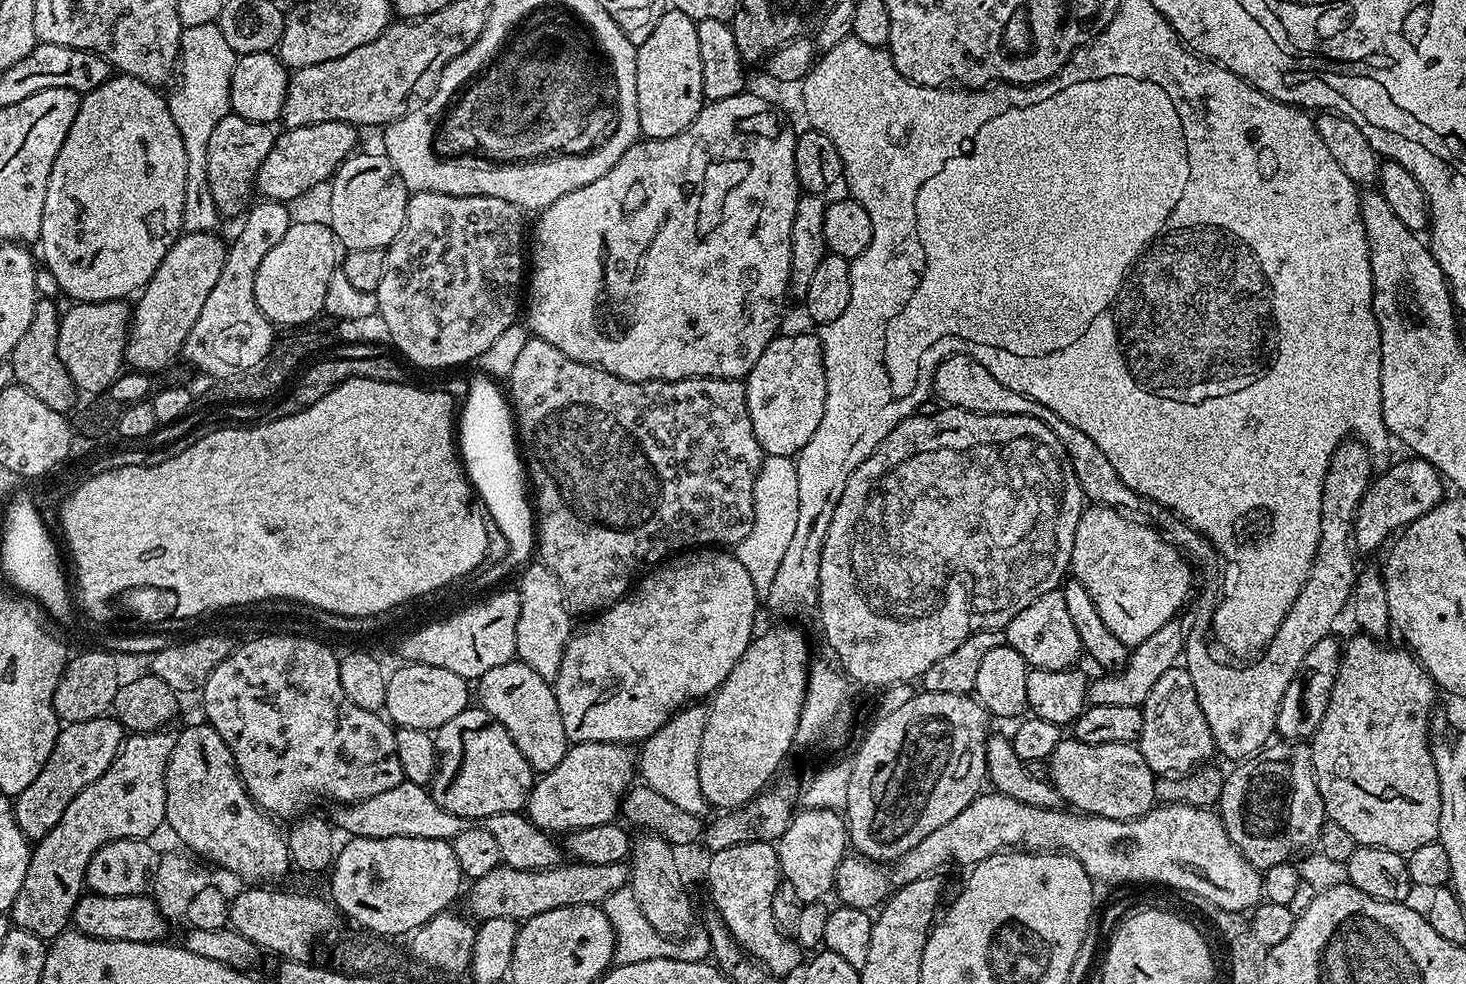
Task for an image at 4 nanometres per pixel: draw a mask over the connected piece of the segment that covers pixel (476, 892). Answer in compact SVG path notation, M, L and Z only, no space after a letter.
M627 861L594 866L579 862L559 864L542 871L526 871L501 864L489 874L474 880L469 887L466 904L467 913L477 921L490 918L510 918L517 922L529 920L548 910L562 906L599 905L614 891L625 887L630 880L630 866Z

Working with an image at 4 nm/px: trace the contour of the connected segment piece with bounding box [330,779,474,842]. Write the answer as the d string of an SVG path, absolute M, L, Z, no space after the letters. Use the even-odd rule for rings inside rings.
M401 780L398 786L390 786L390 790L382 790L382 794L374 794L365 800L357 800L355 804L337 807L337 812L330 816L331 823L341 833L349 832L352 838L434 838L451 842L462 830L473 828L473 821L464 820L458 814L450 814L450 810L442 810L438 802L434 802L431 791L425 785L415 784L409 780Z

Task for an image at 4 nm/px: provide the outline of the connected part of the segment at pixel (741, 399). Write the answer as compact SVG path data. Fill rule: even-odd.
M528 339L525 348L514 361L514 370L506 377L506 392L512 405L518 447L534 497L534 536L538 541L538 556L559 578L569 613L599 613L625 595L641 573L659 565L673 554L696 550L701 546L734 546L742 542L746 534L750 534L750 526L754 526L754 482L765 455L758 446L758 438L754 438L754 426L750 426L750 410L744 385L743 379L719 380L708 376L696 376L692 380L630 382L594 364L572 360L562 354L558 346L550 346L550 342Z

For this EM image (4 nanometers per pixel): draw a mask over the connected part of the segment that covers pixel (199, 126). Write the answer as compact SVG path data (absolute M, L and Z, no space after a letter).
M219 23L206 24L204 26L190 26L184 28L180 34L180 58L178 61L178 80L180 76L180 85L173 90L172 96L167 97L168 109L174 118L174 126L178 126L178 134L182 134L182 146L186 150L186 158L188 165L186 166L186 190L184 191L184 201L182 202L182 228L184 232L216 232L219 224L222 223L222 217L218 206L214 202L214 194L210 194L210 180L206 174L206 150L210 146L210 134L214 134L214 126L218 126L218 122L222 122L224 116L230 112L230 78L234 74L234 66L237 62L237 54L234 50L230 50L230 46L226 46L226 38L222 38L222 30Z

